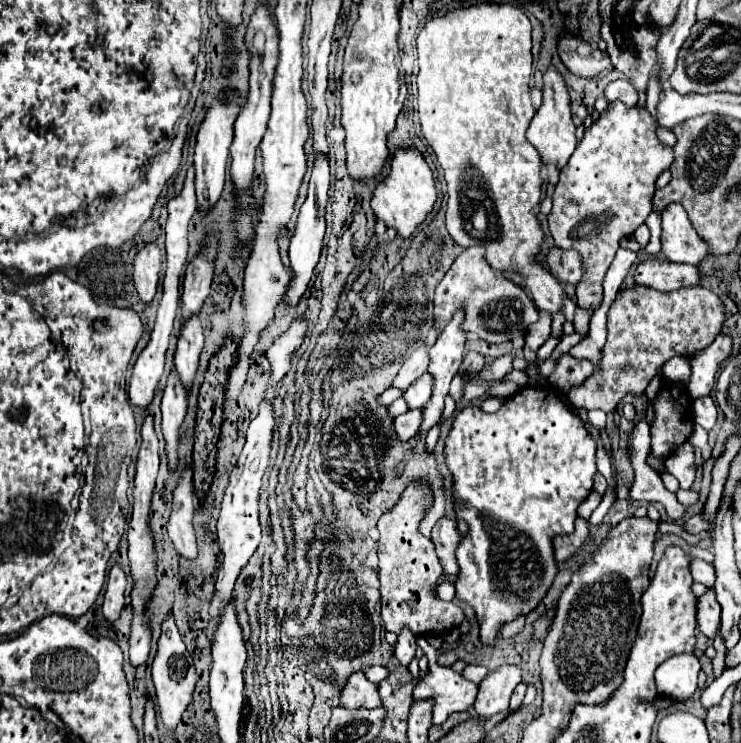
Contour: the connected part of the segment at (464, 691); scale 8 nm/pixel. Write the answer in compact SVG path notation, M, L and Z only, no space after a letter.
M424 636L417 637L416 643L428 658L430 672L420 678L414 690L414 700L422 700L428 696L436 700L434 718L432 718L434 724L442 724L454 712L468 712L468 708L474 706L478 686L466 680L454 668L438 666L437 650L428 643Z

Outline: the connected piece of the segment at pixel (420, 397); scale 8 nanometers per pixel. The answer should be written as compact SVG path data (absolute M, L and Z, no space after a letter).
M425 372L404 392L404 398L406 398L408 406L410 406L410 408L422 408L422 406L430 400L433 386L433 377L428 372Z

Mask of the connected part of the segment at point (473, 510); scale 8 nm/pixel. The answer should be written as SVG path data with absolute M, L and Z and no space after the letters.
M534 386L534 390L524 388L524 390L518 390L514 396L506 398L506 402L502 404L502 408L496 414L488 414L478 406L464 408L454 420L454 426L452 426L452 430L446 438L446 450L444 452L446 452L446 466L448 466L448 470L452 472L452 476L456 480L454 482L456 516L470 526L470 532L466 534L466 538L460 542L460 546L456 550L456 558L458 558L458 566L460 566L460 574L458 574L456 584L454 584L456 586L456 598L468 602L476 610L476 616L480 620L480 636L486 644L492 644L498 630L500 630L500 624L504 624L508 620L514 620L520 614L528 614L546 596L546 590L550 588L550 584L556 576L556 570L558 570L556 564L554 564L554 558L552 558L552 538L556 534L570 534L572 532L572 526L574 526L574 520L576 520L576 508L590 494L592 478L596 474L596 458L594 458L596 442L586 432L586 428L582 426L580 418L572 412L572 408L566 406L560 400L558 392L554 392L550 386L546 386L546 388Z

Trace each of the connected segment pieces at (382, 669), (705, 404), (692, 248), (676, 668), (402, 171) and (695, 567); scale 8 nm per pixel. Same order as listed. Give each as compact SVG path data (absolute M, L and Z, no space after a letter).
M370 666L368 670L364 670L364 674L370 678L370 682L382 682L382 680L386 680L388 678L388 674L390 674L390 670L386 668L386 666Z
M712 398L696 400L696 404L692 406L692 414L694 414L694 422L706 430L712 430L712 426L716 424L716 406Z
M680 204L668 206L662 214L662 254L670 262L700 266L708 256L708 242L694 230Z
M682 652L682 654L670 656L664 664L656 668L658 692L662 696L688 700L696 690L698 672L700 672L700 662L694 654Z
M416 148L410 150L396 150L390 164L390 176L376 186L372 198L372 210L378 220L392 228L402 238L412 238L416 228L426 220L438 200L438 192L434 188L432 170L424 162L422 154Z
M692 560L692 576L694 576L694 582L700 582L700 584L708 584L708 588L714 588L714 580L716 580L716 574L714 574L714 566L704 562L704 560Z

